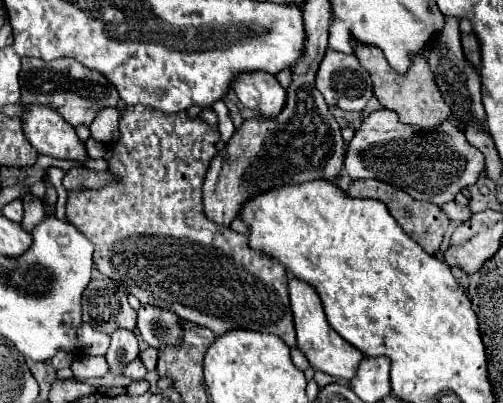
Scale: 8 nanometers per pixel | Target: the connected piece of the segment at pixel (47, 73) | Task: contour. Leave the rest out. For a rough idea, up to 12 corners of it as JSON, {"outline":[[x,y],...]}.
{"outline":[[22,59],[22,103],[90,125],[116,87],[76,59]]}

